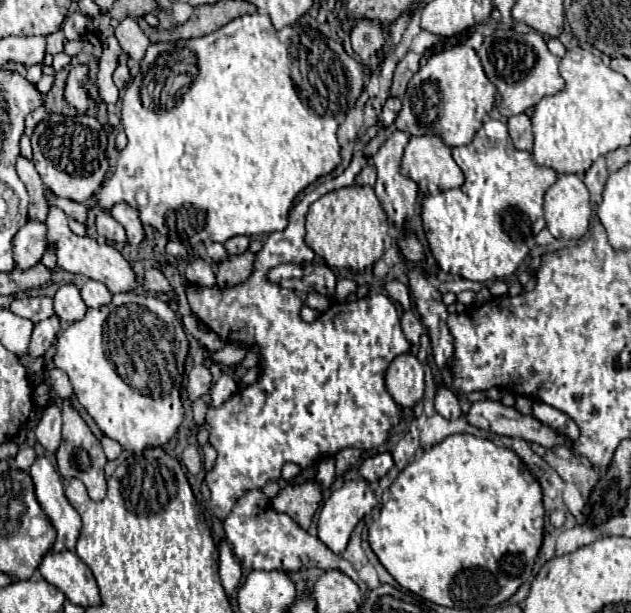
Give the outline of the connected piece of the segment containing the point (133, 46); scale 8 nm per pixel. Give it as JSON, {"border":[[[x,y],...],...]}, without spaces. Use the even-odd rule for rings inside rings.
{"border":[[[127,17],[123,21],[119,21],[119,25],[115,27],[115,37],[121,45],[121,49],[131,57],[131,59],[143,59],[147,47],[151,45],[147,35],[141,31],[141,27],[137,25],[135,19]]]}

